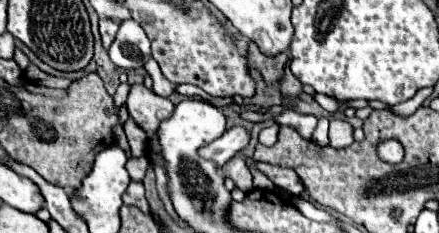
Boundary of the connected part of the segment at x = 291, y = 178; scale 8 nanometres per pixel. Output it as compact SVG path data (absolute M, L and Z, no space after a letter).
M244 156L244 160L246 160L246 164L248 164L250 168L256 168L256 170L260 170L262 174L266 174L278 188L282 188L282 190L286 190L286 192L290 192L290 194L294 194L294 196L298 196L298 194L304 190L302 182L300 182L300 178L298 178L298 174L296 174L294 170L282 168L282 166L264 164L264 162L254 162L252 158L246 158L246 156Z

